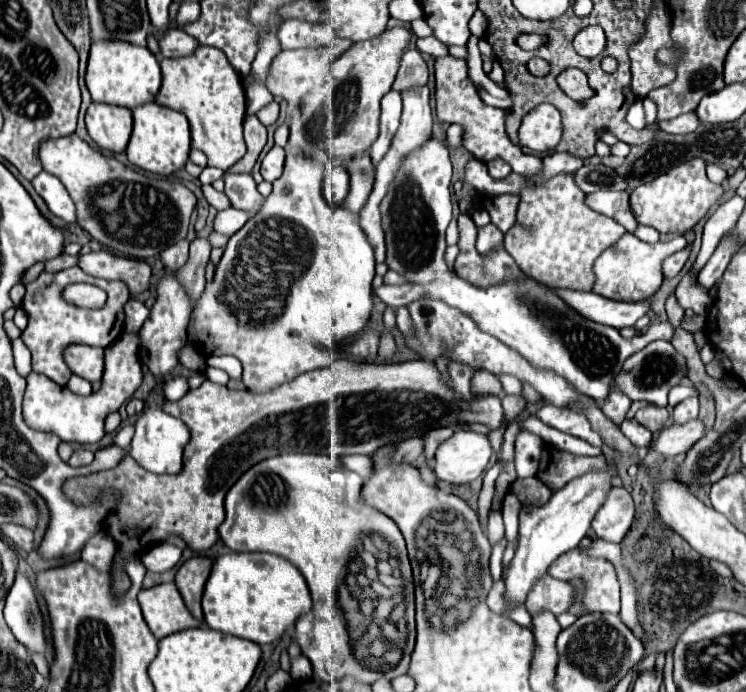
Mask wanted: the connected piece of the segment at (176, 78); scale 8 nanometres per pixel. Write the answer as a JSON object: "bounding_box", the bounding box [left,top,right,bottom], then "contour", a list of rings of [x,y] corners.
{"bounding_box":[156,46,246,170],"contour":[[[202,46],[186,58],[164,58],[160,62],[160,68],[162,86],[158,90],[160,96],[156,96],[156,102],[178,110],[188,118],[192,146],[206,154],[208,166],[228,170],[246,152],[246,144],[242,138],[246,96],[238,72],[230,66],[222,50],[210,46]]]}

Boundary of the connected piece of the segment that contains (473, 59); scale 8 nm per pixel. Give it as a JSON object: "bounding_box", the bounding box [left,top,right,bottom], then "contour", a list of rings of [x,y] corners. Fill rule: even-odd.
{"bounding_box":[466,36,514,109],"contour":[[[470,36],[466,48],[468,48],[468,72],[470,72],[470,78],[480,92],[480,98],[490,106],[509,109],[514,104],[510,98],[510,92],[506,88],[498,86],[496,82],[492,82],[488,78],[488,74],[484,74],[484,70],[482,70],[482,58],[478,52],[478,38]]]}

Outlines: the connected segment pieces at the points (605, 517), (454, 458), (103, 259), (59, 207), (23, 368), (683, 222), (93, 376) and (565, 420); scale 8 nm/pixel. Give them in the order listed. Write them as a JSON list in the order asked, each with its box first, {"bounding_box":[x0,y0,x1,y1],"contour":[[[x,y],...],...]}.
[{"bounding_box":[592,494,634,542],"contour":[[[624,494],[614,506],[600,508],[592,520],[592,530],[608,542],[620,542],[632,526],[634,520],[634,502],[630,494]]]},{"bounding_box":[434,430,492,484],"contour":[[[456,430],[452,438],[448,438],[438,446],[434,456],[434,474],[440,480],[446,480],[450,484],[468,484],[488,468],[490,454],[492,454],[492,448],[486,434],[472,432],[472,430]]]},{"bounding_box":[78,250,152,296],"contour":[[[100,250],[100,252],[80,254],[78,266],[90,276],[126,282],[128,290],[132,292],[130,296],[138,296],[150,288],[152,268],[146,262],[136,258],[124,258]]]},{"bounding_box":[32,172,78,226],"contour":[[[42,172],[42,174],[38,174],[38,178],[32,180],[32,186],[44,198],[44,202],[48,204],[48,208],[54,216],[62,218],[66,224],[78,226],[76,206],[74,206],[72,198],[68,196],[64,184],[60,184],[60,180],[56,176],[52,176],[48,172]]]},{"bounding_box":[12,337,32,377],"contour":[[[20,337],[12,341],[12,350],[14,365],[17,372],[22,377],[27,377],[32,371],[31,352],[28,350],[24,342],[20,340]]]},{"bounding_box":[630,158,724,234],"contour":[[[700,158],[688,160],[688,162],[672,168],[670,172],[658,176],[656,180],[638,186],[630,196],[630,206],[632,206],[636,220],[640,224],[656,228],[662,234],[688,232],[700,218],[704,218],[708,208],[712,204],[716,204],[724,192],[720,184],[712,184],[706,178],[704,168],[706,168],[706,164]]]},{"bounding_box":[64,344,104,382],"contour":[[[72,344],[64,352],[66,364],[74,374],[88,382],[100,382],[104,374],[104,350],[92,346]]]},{"bounding_box":[536,404,602,446],"contour":[[[544,404],[538,410],[536,418],[540,418],[544,424],[548,424],[548,426],[560,430],[560,432],[566,432],[566,434],[572,434],[576,438],[582,438],[592,446],[602,446],[600,436],[590,428],[588,418],[584,414],[580,414],[578,410],[556,408],[552,404]]]}]

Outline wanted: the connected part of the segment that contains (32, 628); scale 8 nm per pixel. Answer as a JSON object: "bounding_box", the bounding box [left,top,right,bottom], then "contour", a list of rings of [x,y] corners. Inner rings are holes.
{"bounding_box":[4,572,48,656],"contour":[[[16,572],[14,586],[8,592],[4,618],[12,634],[16,636],[16,640],[30,654],[46,656],[48,644],[46,644],[46,634],[44,634],[44,616],[38,606],[34,584],[22,572]]]}

